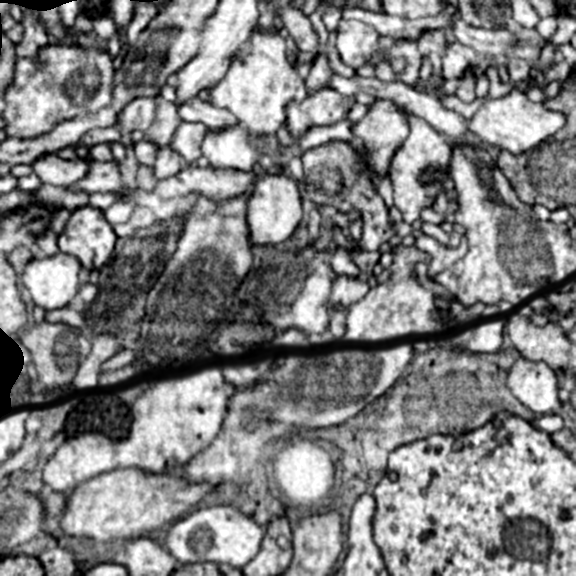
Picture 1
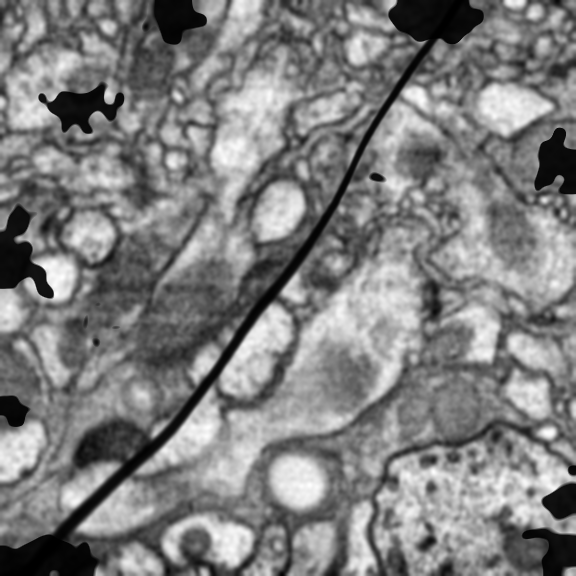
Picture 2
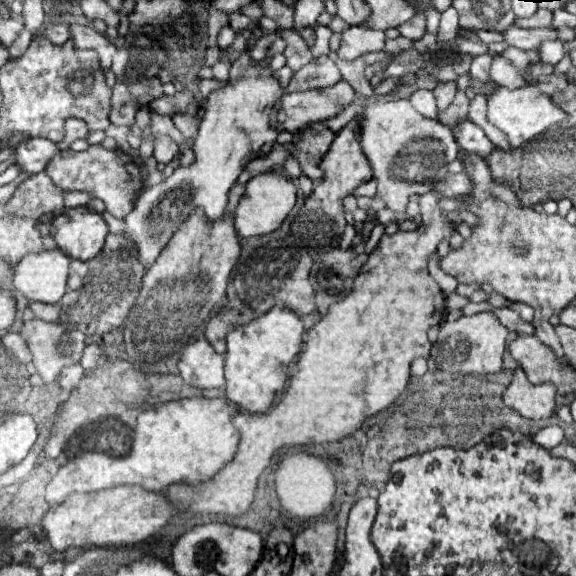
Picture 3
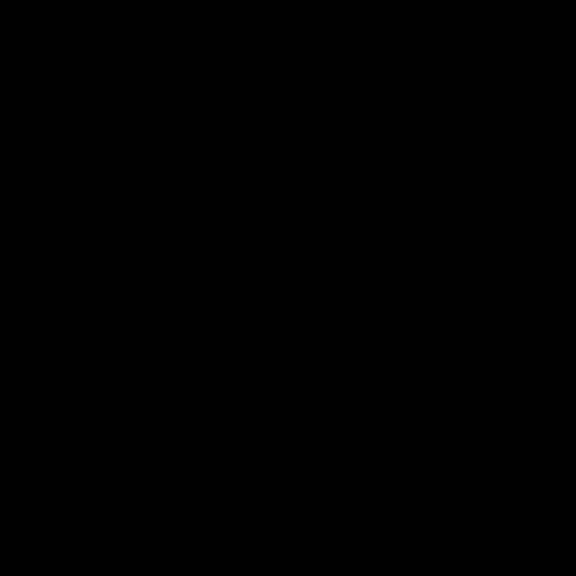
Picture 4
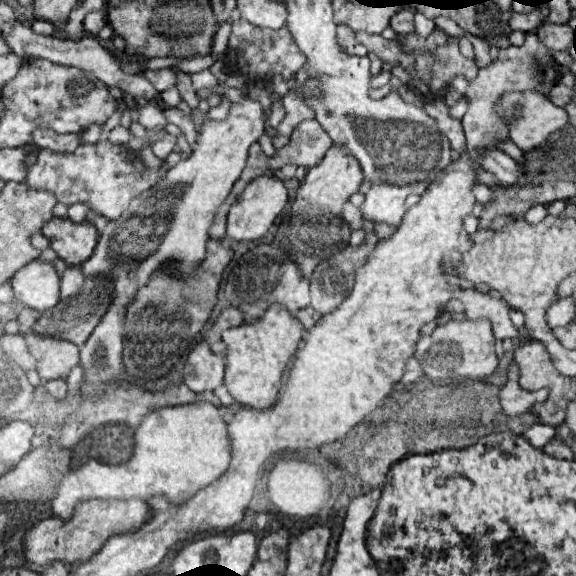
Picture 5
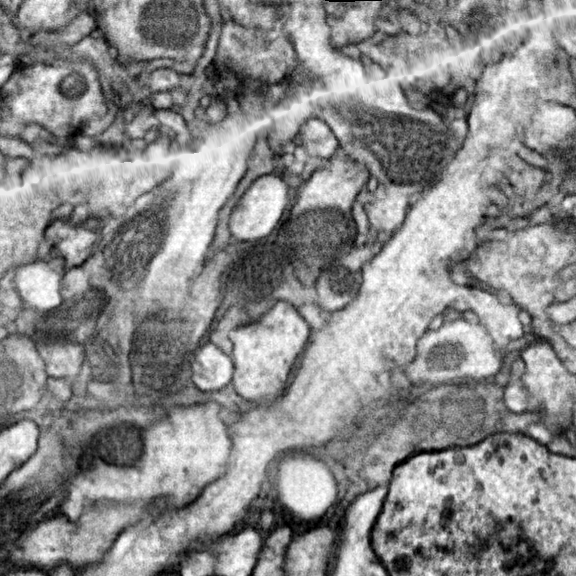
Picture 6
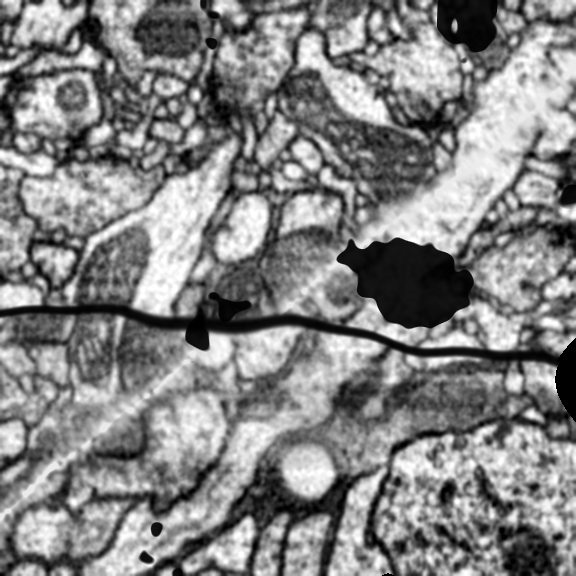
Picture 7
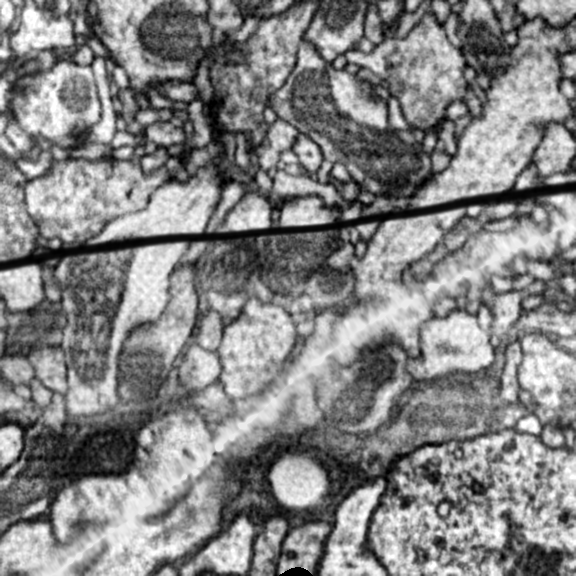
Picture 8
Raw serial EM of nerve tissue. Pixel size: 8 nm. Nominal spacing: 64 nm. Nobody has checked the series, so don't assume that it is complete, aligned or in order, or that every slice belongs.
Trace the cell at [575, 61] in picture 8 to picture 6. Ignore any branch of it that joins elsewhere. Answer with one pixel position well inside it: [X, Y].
[573, 41]

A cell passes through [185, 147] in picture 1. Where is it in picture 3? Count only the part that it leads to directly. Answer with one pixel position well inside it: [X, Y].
[189, 126]

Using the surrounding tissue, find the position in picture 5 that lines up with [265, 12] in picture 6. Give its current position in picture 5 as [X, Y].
[272, 10]

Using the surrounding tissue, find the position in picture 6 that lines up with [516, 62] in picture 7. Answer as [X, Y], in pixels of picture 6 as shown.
[528, 48]

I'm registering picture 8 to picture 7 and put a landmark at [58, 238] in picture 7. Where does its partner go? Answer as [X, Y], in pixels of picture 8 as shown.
[61, 242]

